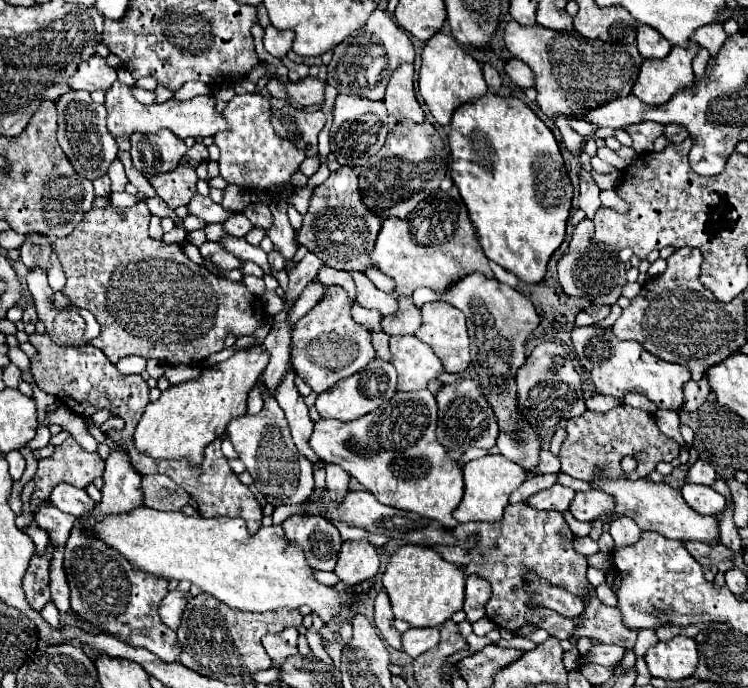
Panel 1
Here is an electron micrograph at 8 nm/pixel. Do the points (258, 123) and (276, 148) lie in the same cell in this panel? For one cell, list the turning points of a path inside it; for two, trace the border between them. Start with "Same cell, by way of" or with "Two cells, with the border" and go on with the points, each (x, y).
Same cell, by way of (268, 134)

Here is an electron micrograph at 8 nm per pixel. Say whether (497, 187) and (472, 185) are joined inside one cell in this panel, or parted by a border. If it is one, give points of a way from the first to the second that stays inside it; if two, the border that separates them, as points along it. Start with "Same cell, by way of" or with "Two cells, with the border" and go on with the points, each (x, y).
Same cell, by way of (485, 192)

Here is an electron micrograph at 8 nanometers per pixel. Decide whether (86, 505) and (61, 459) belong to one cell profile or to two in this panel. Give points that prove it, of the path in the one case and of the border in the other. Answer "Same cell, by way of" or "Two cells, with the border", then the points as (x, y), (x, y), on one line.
Two cells, with the border (50, 504), (50, 496), (53, 489), (61, 483), (85, 488)

